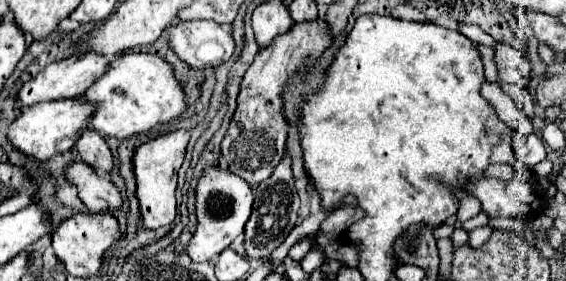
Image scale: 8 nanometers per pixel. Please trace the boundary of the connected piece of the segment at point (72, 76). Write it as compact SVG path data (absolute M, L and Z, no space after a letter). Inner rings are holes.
M85 52L83 56L71 56L65 60L57 60L45 66L35 78L23 84L23 88L19 90L19 106L23 108L23 106L33 106L43 100L73 98L85 92L85 88L89 88L91 84L95 84L109 70L109 66L111 66L111 60L107 60L103 54L97 54L97 52Z

